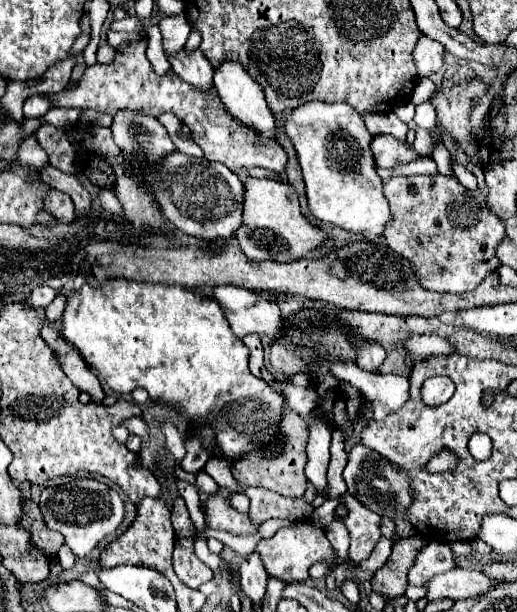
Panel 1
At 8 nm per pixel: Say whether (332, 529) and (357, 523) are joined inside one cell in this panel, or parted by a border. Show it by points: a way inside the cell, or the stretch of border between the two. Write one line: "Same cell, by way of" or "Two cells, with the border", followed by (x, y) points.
Two cells, with the border (341, 519), (344, 522), (344, 525), (348, 528), (348, 531), (350, 532), (350, 562)

